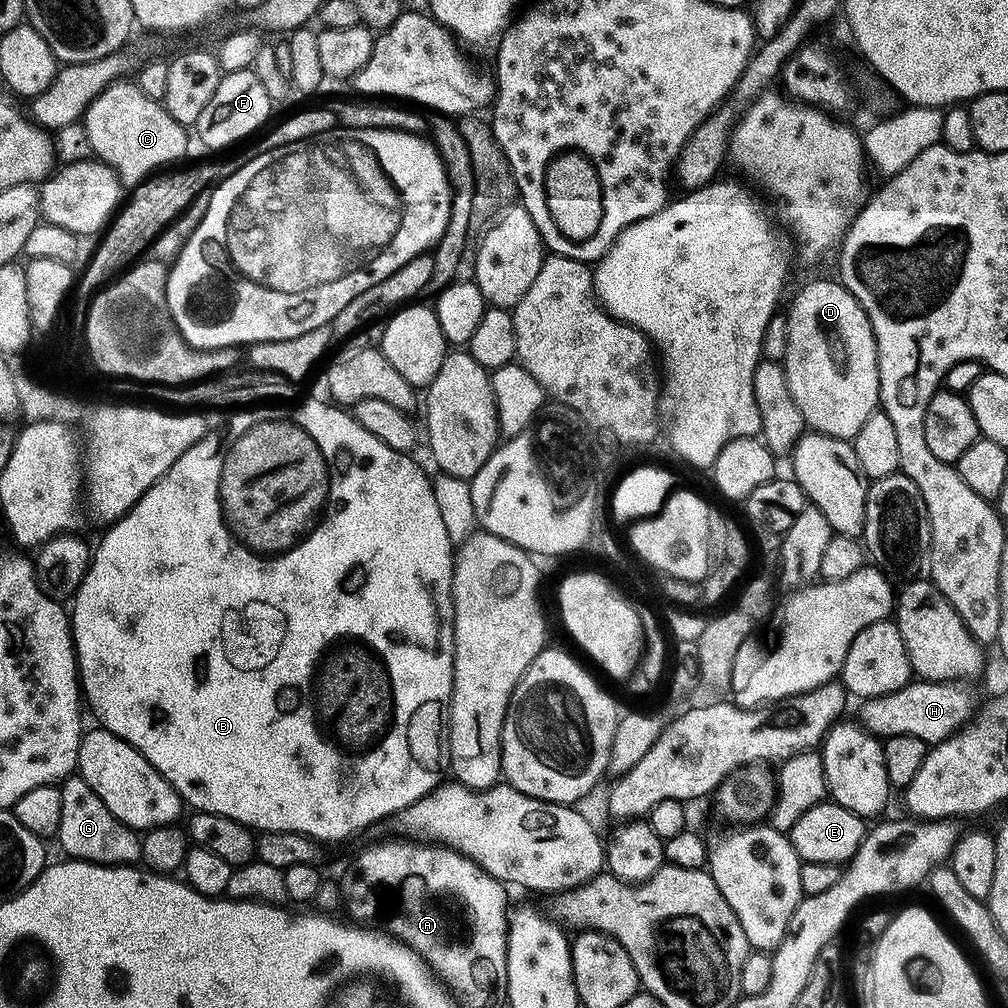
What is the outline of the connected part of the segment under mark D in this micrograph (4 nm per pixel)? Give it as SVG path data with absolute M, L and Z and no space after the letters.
M816 280L793 298L792 309L786 312L788 352L782 363L788 375L788 389L790 394L794 394L794 402L798 402L798 410L802 410L805 425L811 431L851 441L858 430L862 430L862 422L866 422L866 418L877 411L880 403L876 335L862 306L843 284L832 280Z

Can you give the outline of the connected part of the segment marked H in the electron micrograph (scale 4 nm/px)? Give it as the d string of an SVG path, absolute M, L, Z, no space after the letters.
M917 679L888 696L865 699L858 720L877 738L913 736L929 746L939 744L947 736L959 732L977 711L978 703L968 688L971 687L960 682Z

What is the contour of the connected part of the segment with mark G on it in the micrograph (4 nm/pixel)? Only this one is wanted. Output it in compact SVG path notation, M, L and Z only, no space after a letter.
M80 775L69 776L59 785L59 789L62 794L62 822L58 841L60 840L60 848L64 851L65 857L85 860L91 864L126 864L129 866L135 865L140 860L141 833L137 829L126 826L126 822L114 818L114 814L110 814L110 810L106 810L106 802L102 802L102 798L98 798L98 794L94 794L94 790L90 790L90 786Z

